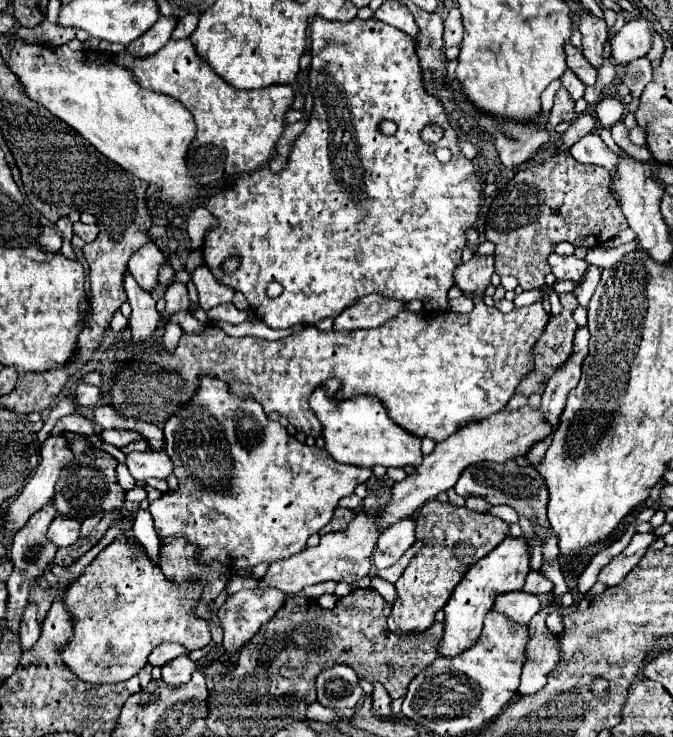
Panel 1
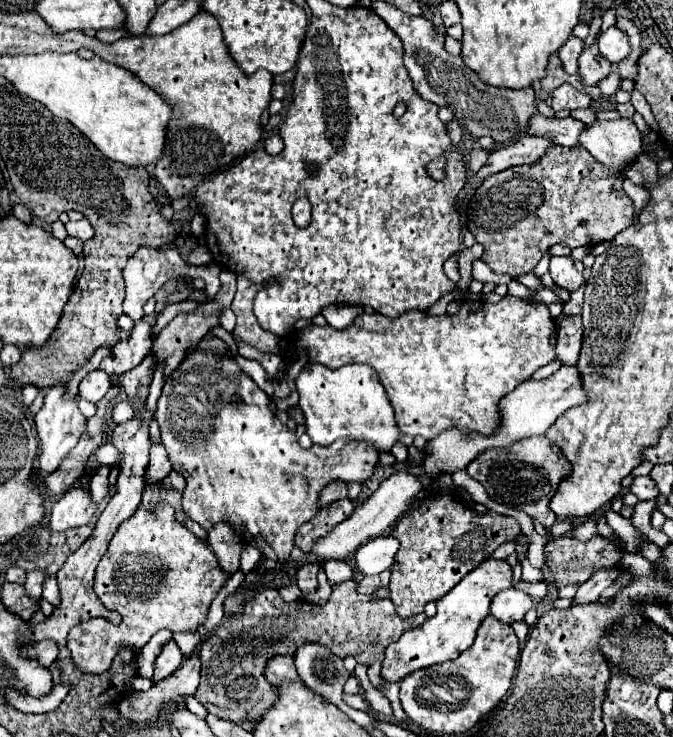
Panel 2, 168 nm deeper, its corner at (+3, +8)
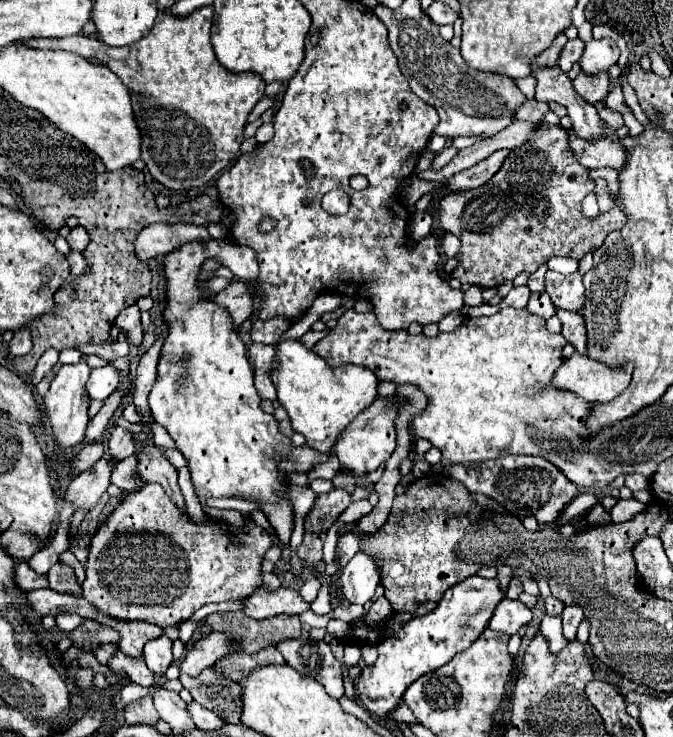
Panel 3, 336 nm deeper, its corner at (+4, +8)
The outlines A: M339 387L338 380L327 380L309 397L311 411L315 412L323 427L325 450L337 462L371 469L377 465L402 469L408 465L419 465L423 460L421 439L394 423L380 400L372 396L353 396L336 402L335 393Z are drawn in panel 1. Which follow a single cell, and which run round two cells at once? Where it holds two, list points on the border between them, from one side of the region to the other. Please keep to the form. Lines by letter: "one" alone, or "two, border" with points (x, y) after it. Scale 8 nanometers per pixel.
A: one

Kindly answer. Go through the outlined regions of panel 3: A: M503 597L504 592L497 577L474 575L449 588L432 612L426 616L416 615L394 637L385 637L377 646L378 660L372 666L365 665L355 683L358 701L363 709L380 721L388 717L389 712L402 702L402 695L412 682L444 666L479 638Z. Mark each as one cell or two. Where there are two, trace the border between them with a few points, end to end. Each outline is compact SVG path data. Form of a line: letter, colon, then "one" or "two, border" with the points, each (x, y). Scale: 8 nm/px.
A: one

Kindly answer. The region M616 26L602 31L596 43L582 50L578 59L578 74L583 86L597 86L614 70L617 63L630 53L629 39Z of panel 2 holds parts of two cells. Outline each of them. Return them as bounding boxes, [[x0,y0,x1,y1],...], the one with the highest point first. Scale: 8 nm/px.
[[596,26,630,65],[578,43,614,86]]

